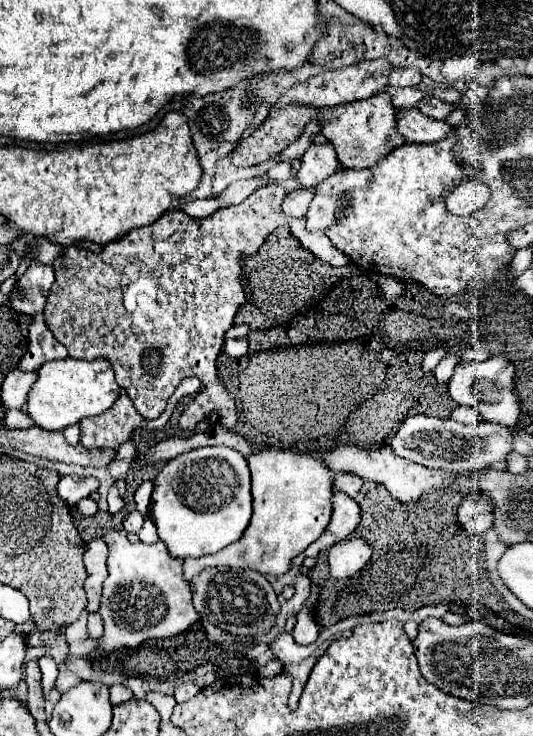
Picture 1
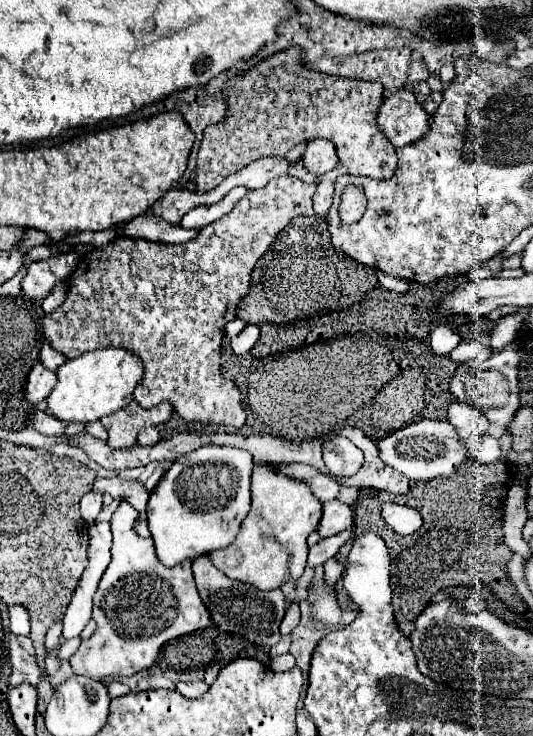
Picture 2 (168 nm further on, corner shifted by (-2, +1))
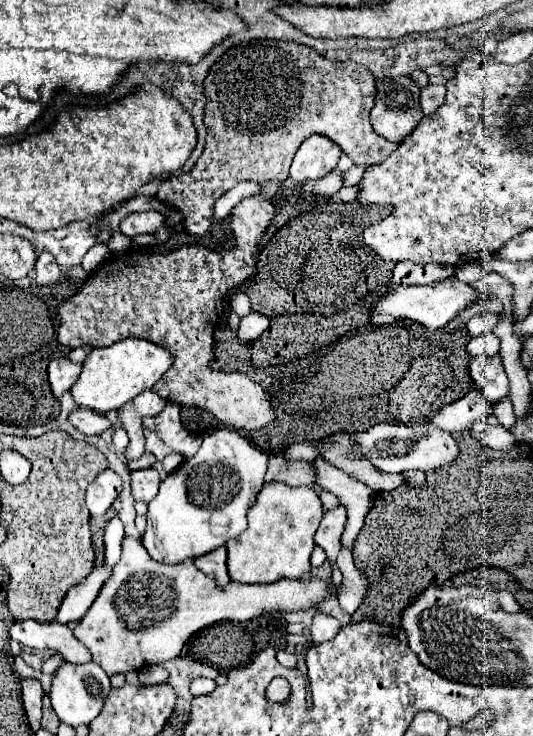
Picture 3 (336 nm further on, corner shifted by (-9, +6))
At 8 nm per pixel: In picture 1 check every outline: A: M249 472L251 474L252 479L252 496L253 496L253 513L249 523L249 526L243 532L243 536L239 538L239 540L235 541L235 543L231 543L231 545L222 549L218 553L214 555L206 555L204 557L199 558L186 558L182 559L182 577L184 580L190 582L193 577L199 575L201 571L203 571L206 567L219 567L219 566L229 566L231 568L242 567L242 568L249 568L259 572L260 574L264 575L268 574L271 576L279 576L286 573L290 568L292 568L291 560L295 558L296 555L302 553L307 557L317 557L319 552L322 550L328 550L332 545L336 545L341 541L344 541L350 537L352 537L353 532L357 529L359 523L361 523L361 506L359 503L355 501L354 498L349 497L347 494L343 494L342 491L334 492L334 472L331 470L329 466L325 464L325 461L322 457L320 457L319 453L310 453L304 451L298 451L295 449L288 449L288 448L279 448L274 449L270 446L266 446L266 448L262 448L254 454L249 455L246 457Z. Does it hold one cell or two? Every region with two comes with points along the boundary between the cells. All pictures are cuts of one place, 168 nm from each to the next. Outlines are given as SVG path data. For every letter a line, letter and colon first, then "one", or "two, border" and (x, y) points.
A: two, border (334, 492), (330, 520), (324, 531), (302, 552)

